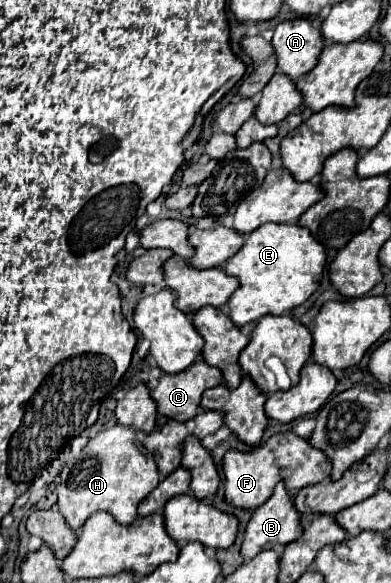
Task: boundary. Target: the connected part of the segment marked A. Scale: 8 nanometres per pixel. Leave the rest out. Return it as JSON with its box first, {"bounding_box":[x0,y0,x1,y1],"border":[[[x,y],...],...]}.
{"bounding_box":[271,18,323,80],"border":[[[305,18],[281,22],[271,40],[277,56],[277,68],[291,80],[299,80],[311,68],[323,50],[323,38]]]}

